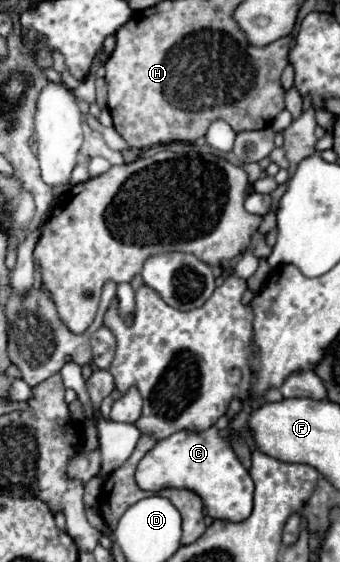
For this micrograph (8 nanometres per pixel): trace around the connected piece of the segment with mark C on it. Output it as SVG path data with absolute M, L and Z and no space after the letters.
M215 426L201 432L181 430L169 438L157 440L137 464L135 480L137 486L147 492L159 492L163 488L193 490L203 500L205 510L213 520L225 518L231 522L241 522L249 516L249 510L253 510L253 480L235 456L231 444Z

